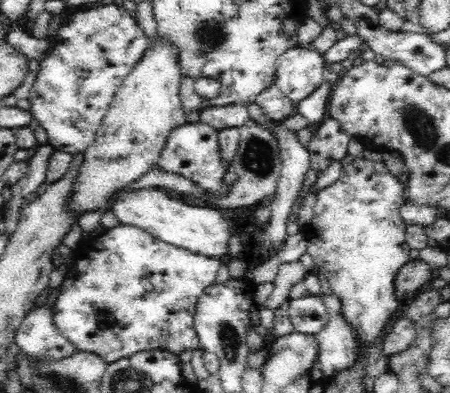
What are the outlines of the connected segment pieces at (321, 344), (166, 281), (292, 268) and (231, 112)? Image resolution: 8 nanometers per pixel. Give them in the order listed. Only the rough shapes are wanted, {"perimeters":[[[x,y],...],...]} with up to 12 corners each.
{"perimeters":[[[336,294],[321,298],[318,364],[334,376],[358,362],[358,344]],[[128,225],[81,241],[51,306],[110,364],[201,348],[222,262]],[[300,260],[283,263],[263,305],[280,308],[309,270]],[[246,105],[204,106],[200,122],[217,131],[250,119]]]}

